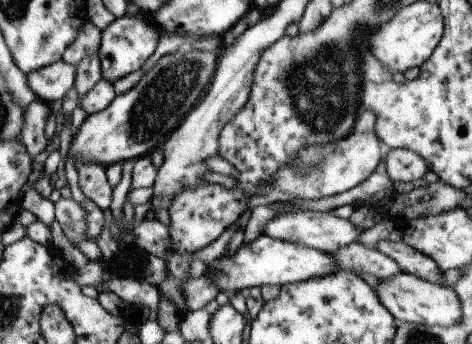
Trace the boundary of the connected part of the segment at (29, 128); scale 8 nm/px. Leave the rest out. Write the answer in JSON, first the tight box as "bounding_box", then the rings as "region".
{"bounding_box":[18,98,50,159],"region":[[[36,98],[25,107],[25,110],[22,132],[18,140],[24,146],[28,156],[33,159],[47,145],[44,126],[50,115],[50,107]]]}

